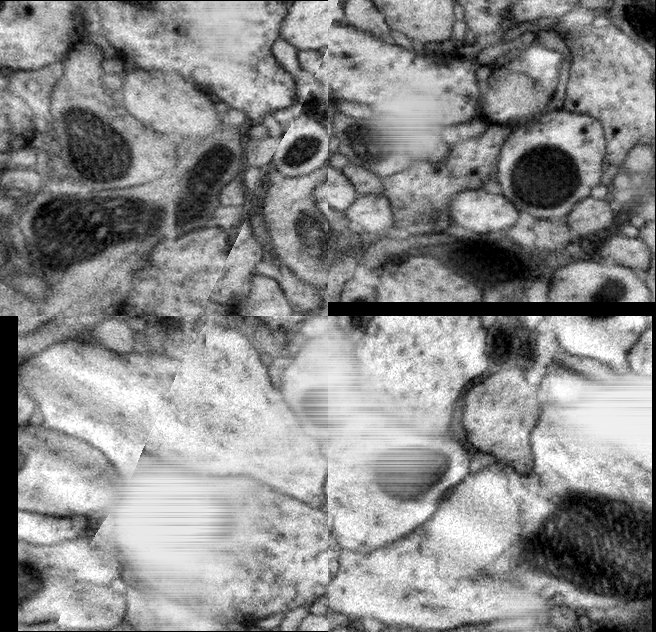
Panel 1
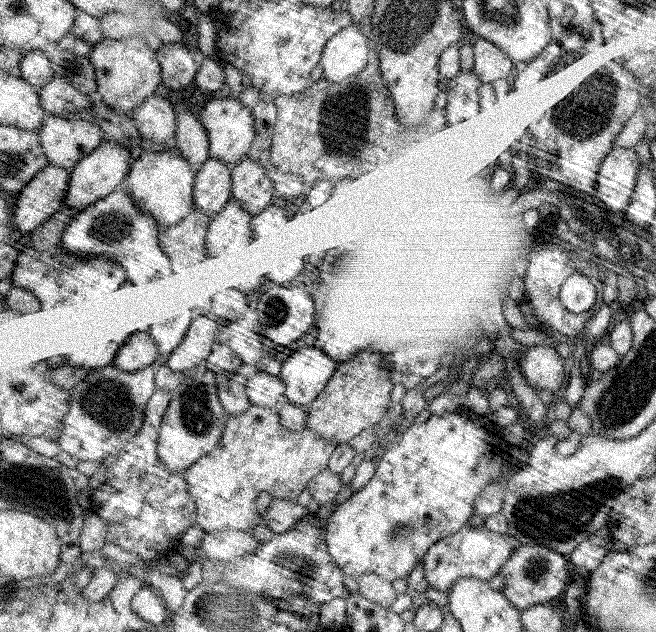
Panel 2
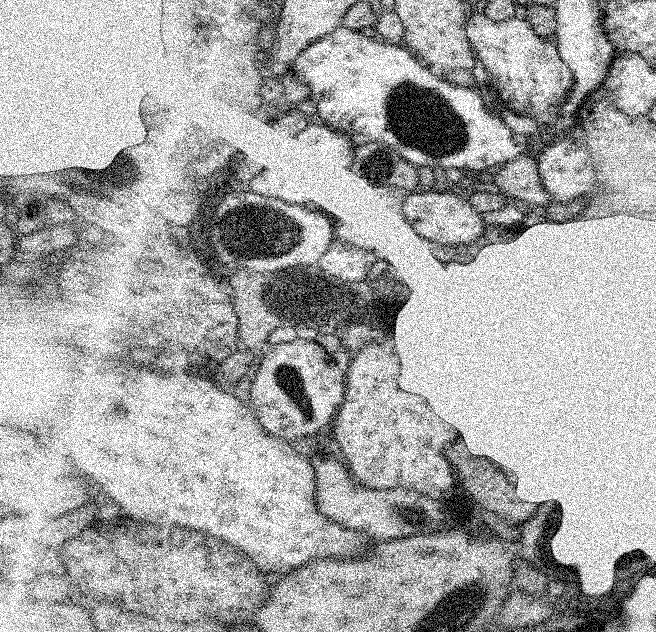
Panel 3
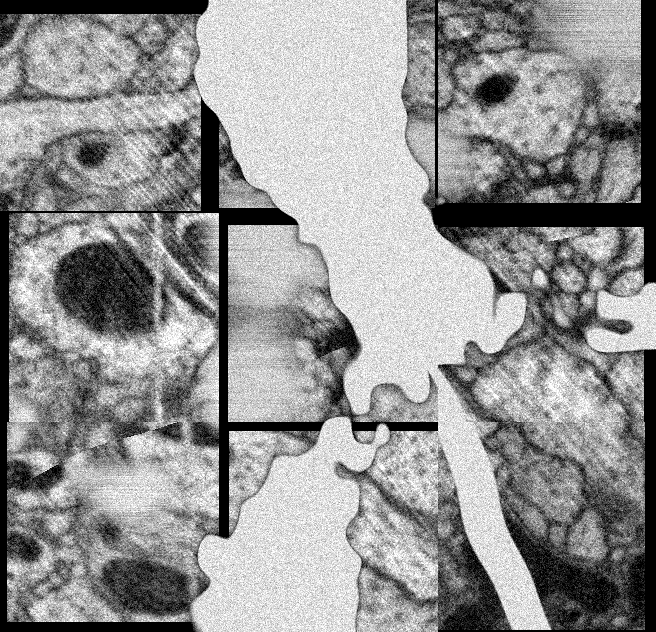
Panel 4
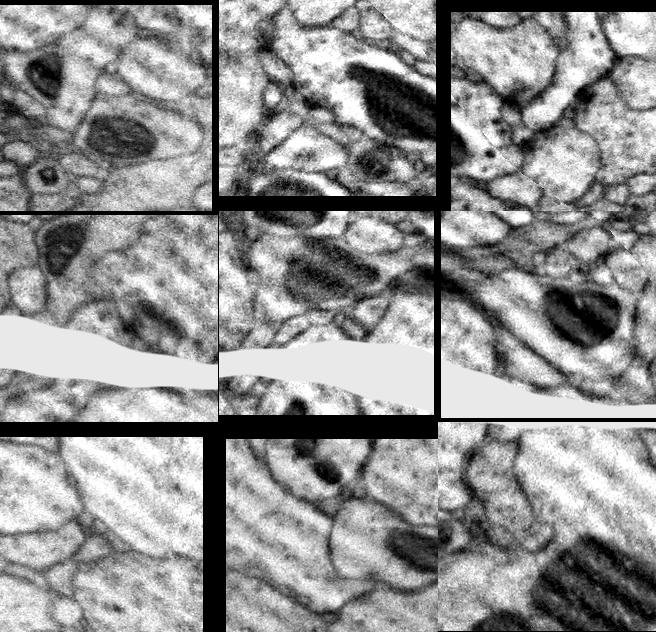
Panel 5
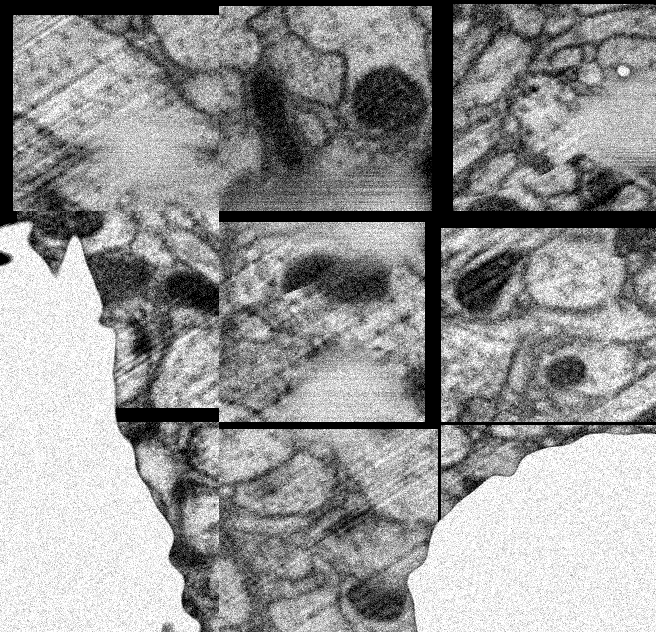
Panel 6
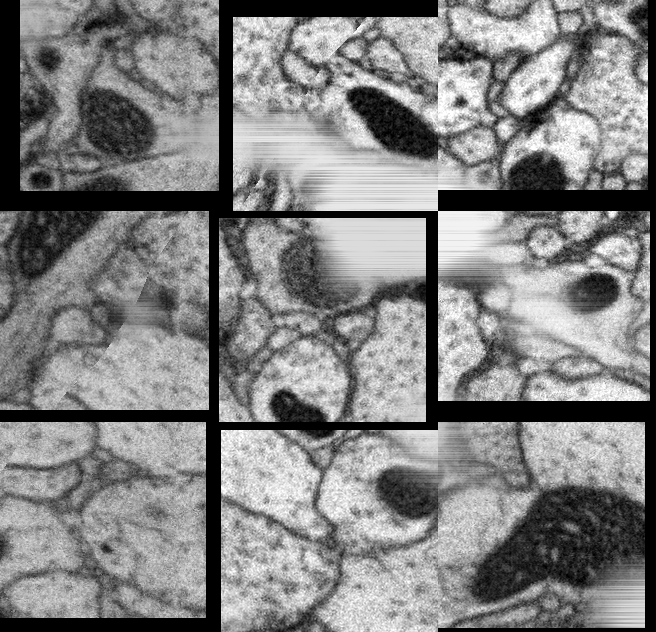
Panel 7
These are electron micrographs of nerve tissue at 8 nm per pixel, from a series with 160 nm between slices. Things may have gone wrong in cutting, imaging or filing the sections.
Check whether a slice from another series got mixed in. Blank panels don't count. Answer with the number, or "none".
2

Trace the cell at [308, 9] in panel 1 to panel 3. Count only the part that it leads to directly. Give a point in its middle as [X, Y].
[313, 11]

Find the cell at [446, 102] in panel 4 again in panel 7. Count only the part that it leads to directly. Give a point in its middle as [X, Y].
[433, 31]

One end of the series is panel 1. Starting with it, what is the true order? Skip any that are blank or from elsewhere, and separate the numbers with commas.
1, 7, 5, 3, 6, 4

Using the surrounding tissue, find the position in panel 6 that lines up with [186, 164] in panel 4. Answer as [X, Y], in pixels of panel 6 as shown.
[462, 149]

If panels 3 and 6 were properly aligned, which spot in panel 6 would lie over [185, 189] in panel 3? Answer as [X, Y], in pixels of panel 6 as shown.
[628, 416]

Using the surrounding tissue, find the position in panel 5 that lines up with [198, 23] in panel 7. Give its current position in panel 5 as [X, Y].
[193, 38]

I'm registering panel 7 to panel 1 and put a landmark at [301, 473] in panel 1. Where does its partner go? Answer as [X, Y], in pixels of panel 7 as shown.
[287, 491]

